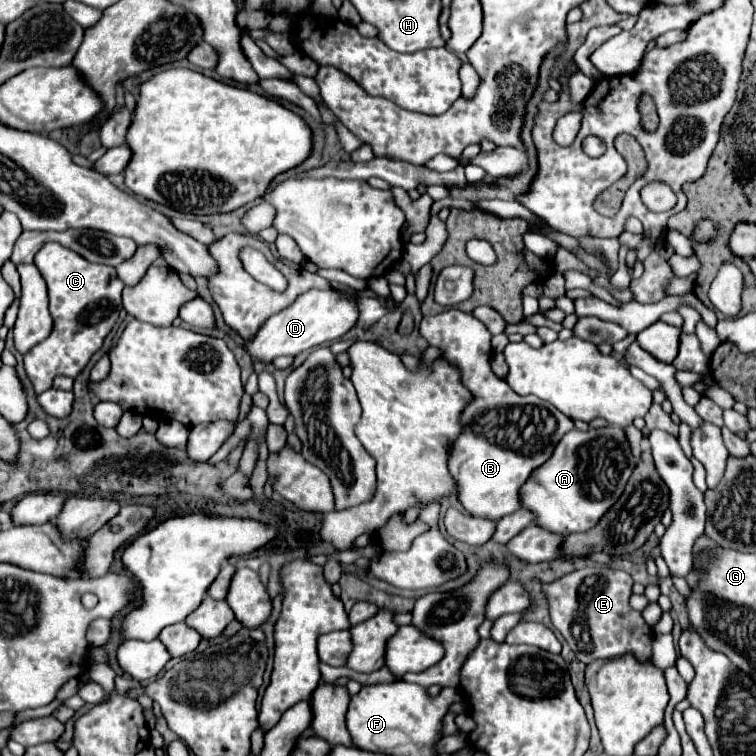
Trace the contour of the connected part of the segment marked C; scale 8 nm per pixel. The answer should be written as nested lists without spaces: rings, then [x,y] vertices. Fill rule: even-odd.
[[[47,243],[35,255],[35,265],[41,271],[47,291],[49,291],[49,311],[53,317],[53,331],[51,335],[37,343],[25,355],[25,371],[35,385],[35,393],[51,389],[53,379],[57,375],[77,377],[83,367],[89,363],[93,353],[103,347],[105,337],[115,327],[119,319],[121,305],[121,279],[109,265],[97,265],[85,261],[75,251],[59,243]]]

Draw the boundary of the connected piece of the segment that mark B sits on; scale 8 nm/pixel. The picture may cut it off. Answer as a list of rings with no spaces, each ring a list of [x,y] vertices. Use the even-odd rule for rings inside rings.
[[[449,309],[433,317],[423,317],[419,331],[429,345],[443,349],[443,359],[455,363],[463,371],[463,383],[473,393],[473,401],[461,417],[465,431],[455,441],[449,459],[449,471],[459,485],[457,497],[471,515],[493,521],[511,515],[521,507],[521,485],[529,479],[533,469],[551,457],[555,445],[567,431],[575,429],[575,425],[551,403],[535,395],[521,397],[513,393],[503,379],[495,377],[489,365],[491,333],[471,313]]]

